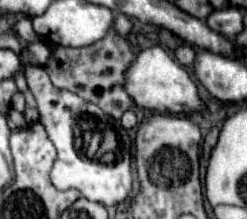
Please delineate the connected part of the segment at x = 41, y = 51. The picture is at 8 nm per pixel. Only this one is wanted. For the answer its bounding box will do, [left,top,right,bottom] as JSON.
[27,41,51,65]

